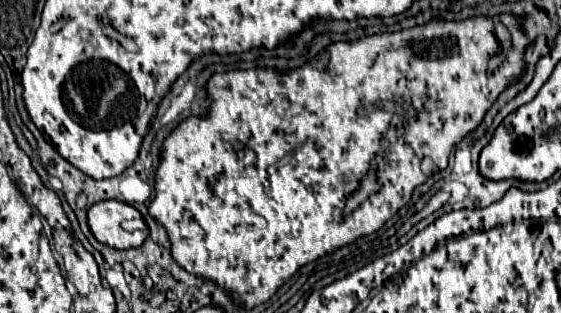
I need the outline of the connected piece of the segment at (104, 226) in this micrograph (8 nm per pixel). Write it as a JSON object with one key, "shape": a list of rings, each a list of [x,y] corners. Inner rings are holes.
{"shape":[[[115,199],[95,203],[93,207],[89,207],[87,217],[89,217],[89,229],[95,235],[95,239],[113,249],[139,247],[149,235],[149,231],[127,233],[125,229],[121,229],[121,221],[137,219],[141,217],[141,213],[135,207]]]}

